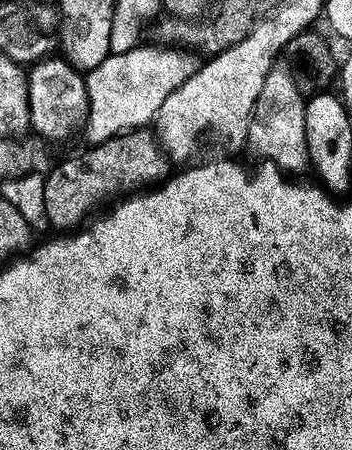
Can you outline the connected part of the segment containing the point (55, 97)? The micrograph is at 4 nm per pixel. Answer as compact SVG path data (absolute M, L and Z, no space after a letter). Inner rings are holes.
M59 56L46 57L28 69L26 79L29 123L40 139L61 140L84 121L87 113L84 75L69 62Z

